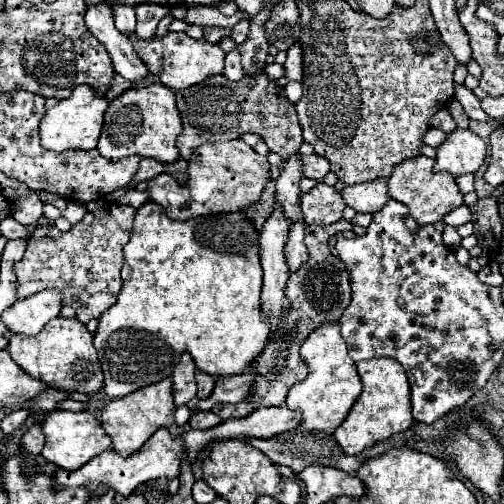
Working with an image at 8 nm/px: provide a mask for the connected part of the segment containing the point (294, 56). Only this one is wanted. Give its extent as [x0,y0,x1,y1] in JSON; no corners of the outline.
[283,43,303,81]

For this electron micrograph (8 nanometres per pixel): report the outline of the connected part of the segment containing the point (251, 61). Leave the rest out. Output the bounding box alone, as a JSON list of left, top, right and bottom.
[239,3,273,73]

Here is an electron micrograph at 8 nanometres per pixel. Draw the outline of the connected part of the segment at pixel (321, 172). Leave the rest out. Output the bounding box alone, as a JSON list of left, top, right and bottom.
[301,153,329,181]

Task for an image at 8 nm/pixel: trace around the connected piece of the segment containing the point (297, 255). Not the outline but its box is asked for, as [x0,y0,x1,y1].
[285,223,309,273]

